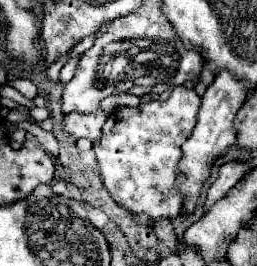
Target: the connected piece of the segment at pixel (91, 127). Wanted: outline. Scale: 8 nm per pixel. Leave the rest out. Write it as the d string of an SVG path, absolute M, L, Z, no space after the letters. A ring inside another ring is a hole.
M103 110L93 112L93 116L67 116L63 120L63 130L71 132L73 136L87 138L91 144L101 140L101 126L105 124L107 114Z

